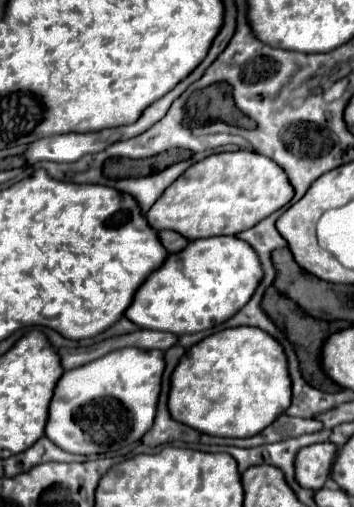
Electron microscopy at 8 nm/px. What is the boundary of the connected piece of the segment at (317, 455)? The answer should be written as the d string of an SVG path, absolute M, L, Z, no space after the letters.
M318 443L302 449L296 457L296 477L300 485L306 489L322 489L326 479L330 477L330 469L334 465L338 447L334 443Z

